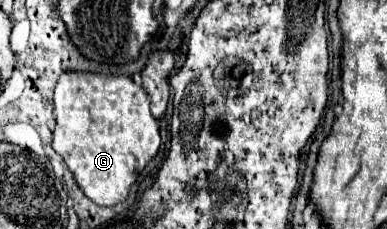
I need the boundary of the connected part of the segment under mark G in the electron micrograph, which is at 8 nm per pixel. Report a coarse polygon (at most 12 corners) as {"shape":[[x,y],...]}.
{"shape":[[63,71],[53,149],[97,205],[159,151],[131,77]]}

